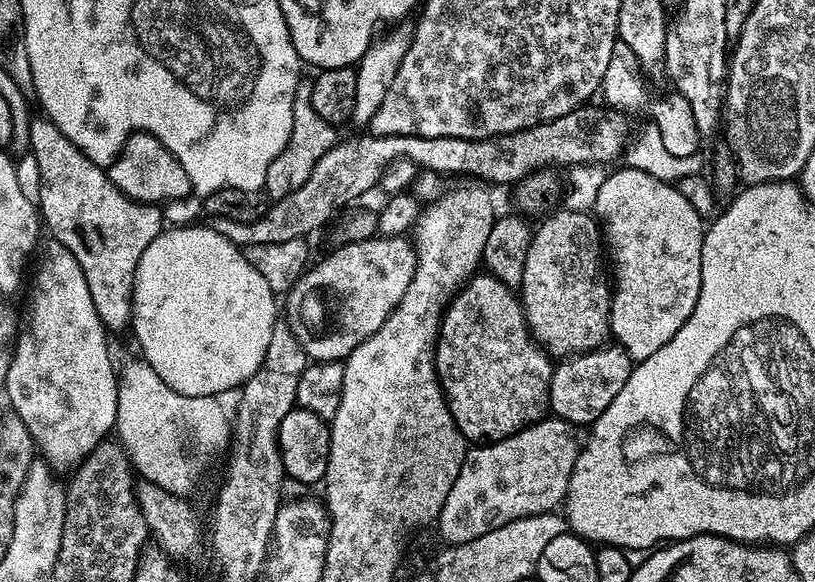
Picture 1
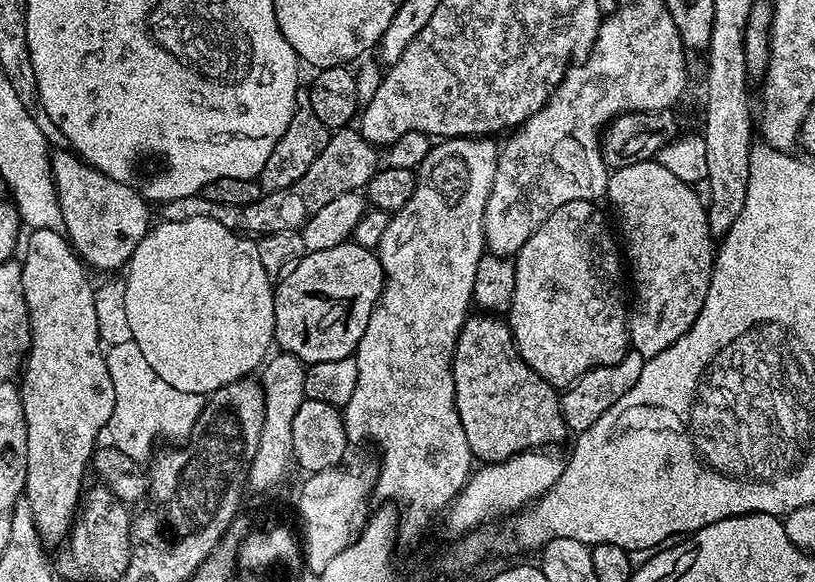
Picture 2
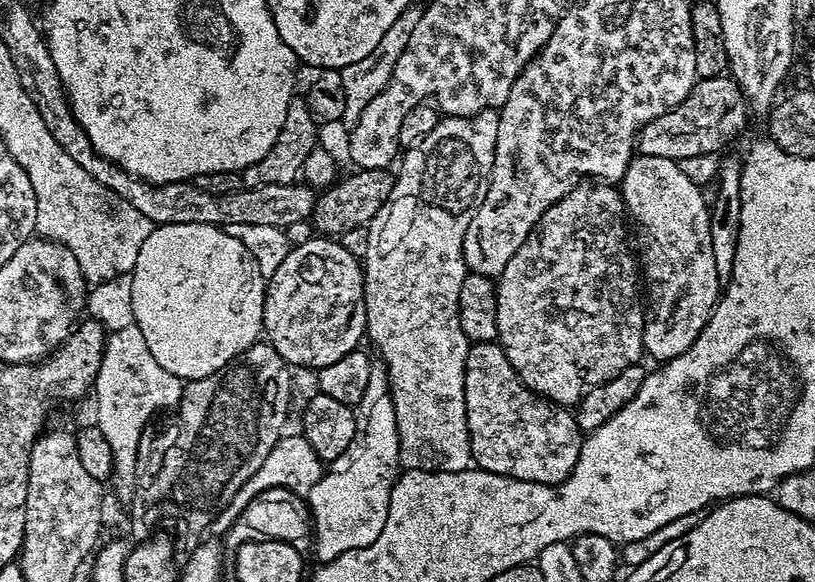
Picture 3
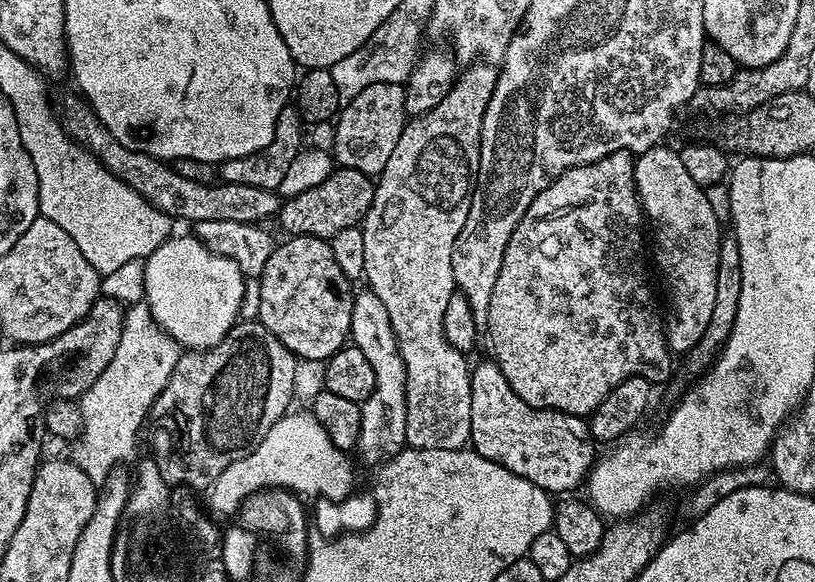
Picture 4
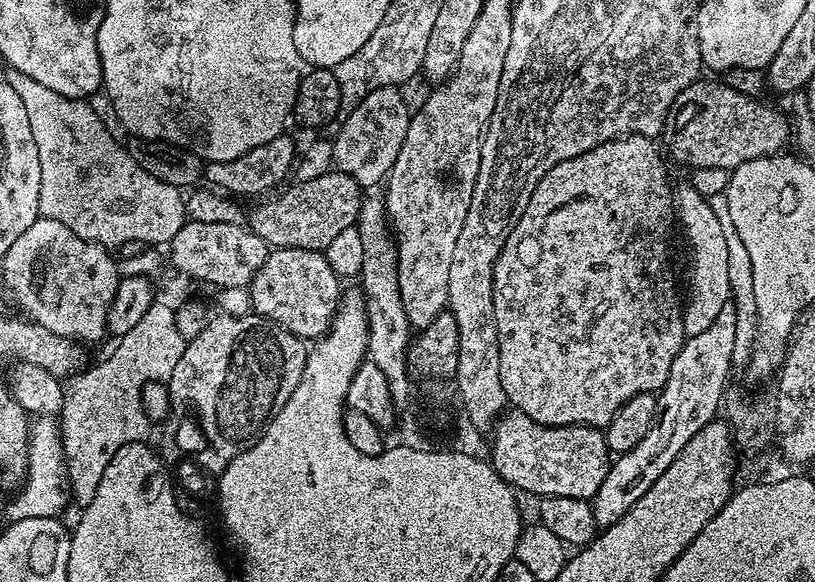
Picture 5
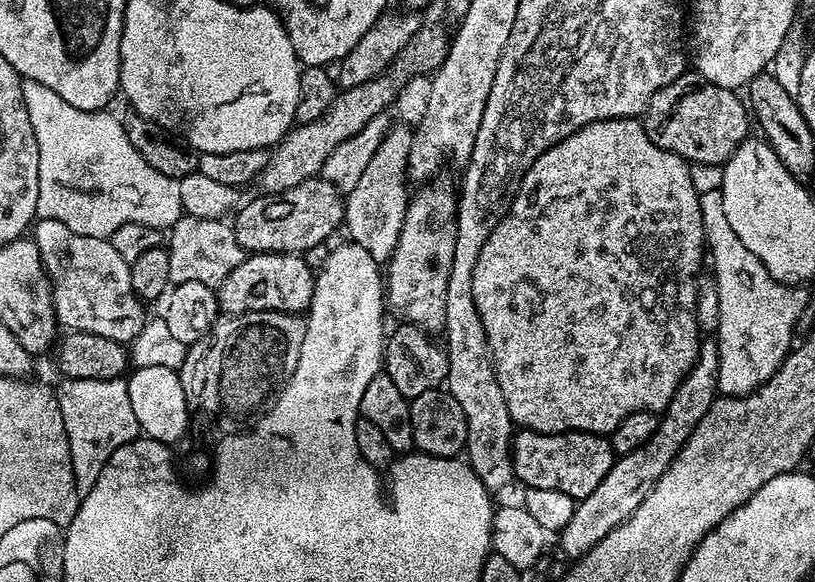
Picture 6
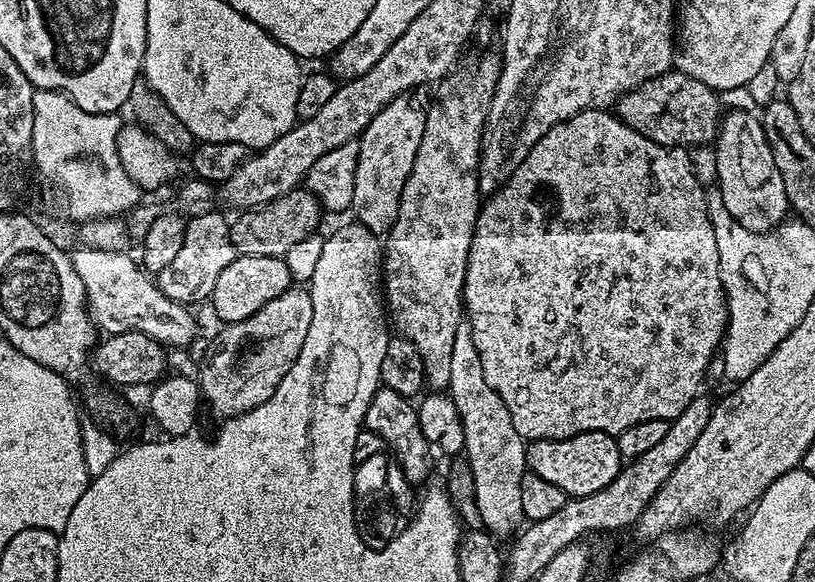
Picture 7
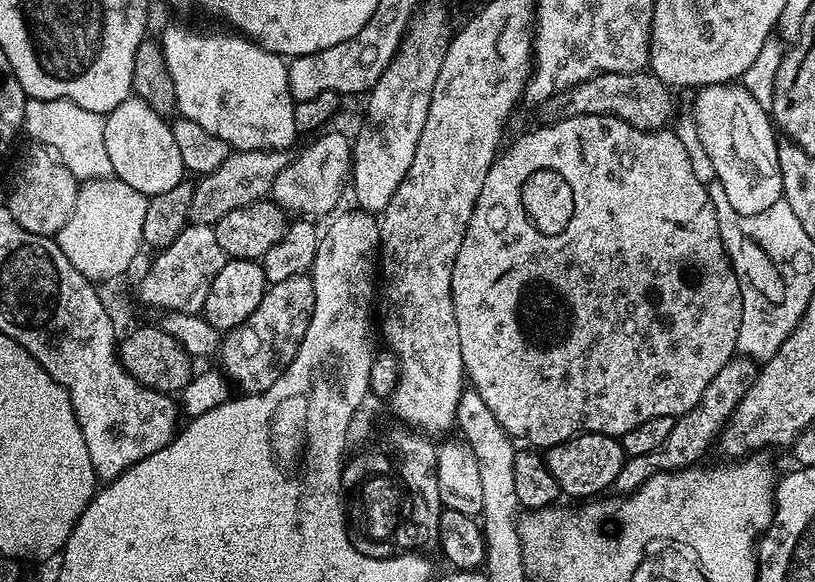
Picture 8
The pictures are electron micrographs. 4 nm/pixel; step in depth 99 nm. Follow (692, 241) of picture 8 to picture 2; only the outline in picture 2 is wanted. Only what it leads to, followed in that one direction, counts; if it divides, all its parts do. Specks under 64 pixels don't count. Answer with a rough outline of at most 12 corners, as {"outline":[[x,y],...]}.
{"outline":[[599,203],[558,206],[514,257],[518,354],[557,390],[630,350]]}

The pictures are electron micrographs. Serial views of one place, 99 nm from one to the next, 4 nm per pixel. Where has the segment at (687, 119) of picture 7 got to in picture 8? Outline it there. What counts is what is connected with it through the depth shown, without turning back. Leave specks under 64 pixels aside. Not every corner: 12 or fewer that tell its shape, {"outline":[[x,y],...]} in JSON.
{"outline":[[651,71],[603,72],[539,105],[544,122],[616,116],[669,127],[673,89]]}

